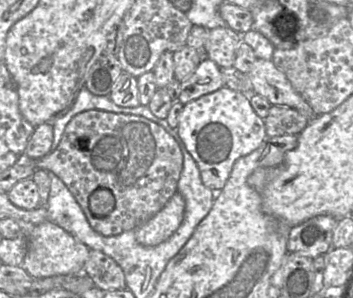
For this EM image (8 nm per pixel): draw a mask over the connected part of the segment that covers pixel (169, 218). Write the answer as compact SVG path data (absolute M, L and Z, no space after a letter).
M176 192L164 207L135 229L135 238L143 246L156 246L167 240L181 225L185 201Z

